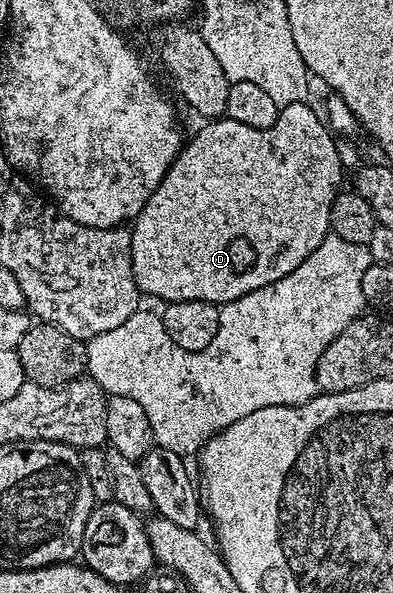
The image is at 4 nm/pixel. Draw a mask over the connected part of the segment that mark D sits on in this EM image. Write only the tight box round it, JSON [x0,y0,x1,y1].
[130,102,345,305]

